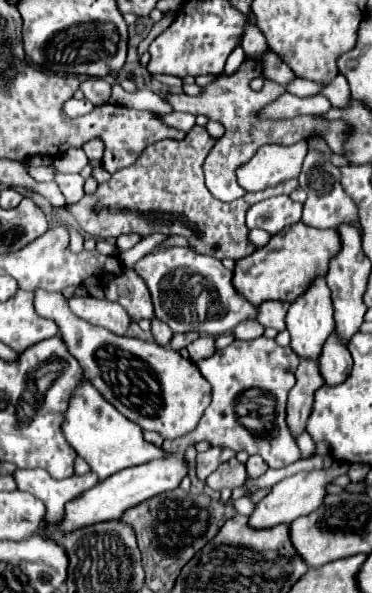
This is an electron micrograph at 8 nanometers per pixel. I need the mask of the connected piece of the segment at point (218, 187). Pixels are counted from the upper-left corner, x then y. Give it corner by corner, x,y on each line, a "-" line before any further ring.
244,60
242,66
232,74
232,76
218,76
212,84
204,86
204,94
202,96
186,96
186,94
168,94
166,102
178,110
178,112
190,112
194,116
204,114
210,120
220,122
226,128
226,134
216,142
216,146
212,148
212,152
208,154
206,162
204,162
204,174
206,174
206,186
212,192
214,198
222,200
222,202
230,202
236,200
240,196
246,194
246,190
242,190
242,186
238,186
236,180
236,168
244,166
260,146
264,144
296,144
304,138
308,138
312,132
320,130
326,134
326,144
330,146
330,150
338,156
346,154
344,144
348,134
352,132
350,126
342,120
316,120
314,116
298,116
298,118
290,118
290,120
258,120
258,110
264,108
266,104
274,102
282,92
284,86
278,86
276,82
264,82
260,90
252,90
252,80
260,76
260,70
256,66
256,62
252,60

